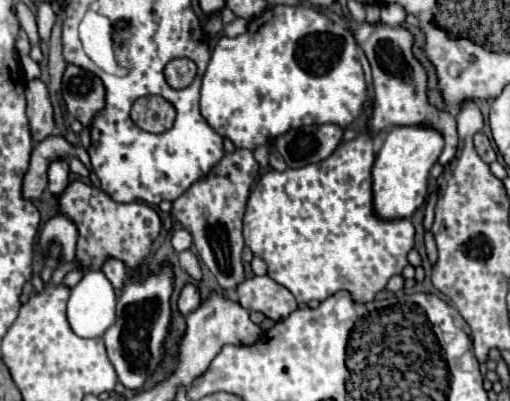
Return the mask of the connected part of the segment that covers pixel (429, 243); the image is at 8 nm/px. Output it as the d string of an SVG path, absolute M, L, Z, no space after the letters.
M431 231L425 232L424 243L425 243L428 259L431 262L431 264L434 264L437 260L438 253L437 253L434 236Z

